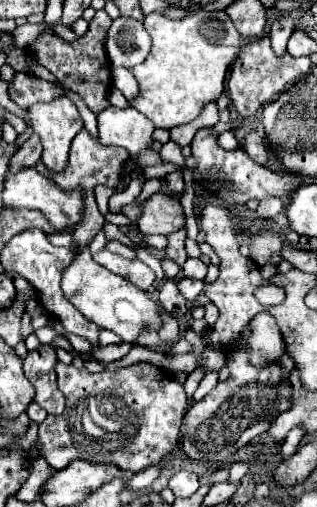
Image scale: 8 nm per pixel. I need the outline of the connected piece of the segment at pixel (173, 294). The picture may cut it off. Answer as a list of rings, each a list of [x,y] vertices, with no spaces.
[[[163,280],[161,282],[161,290],[159,290],[159,302],[161,308],[165,312],[169,312],[175,318],[183,318],[187,316],[187,300],[181,296],[181,292],[177,290],[175,280]]]

